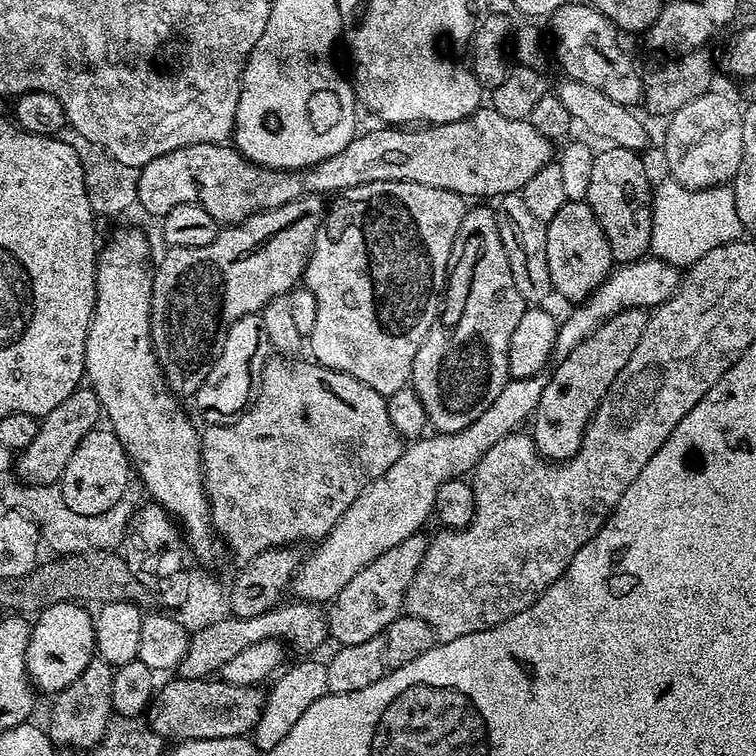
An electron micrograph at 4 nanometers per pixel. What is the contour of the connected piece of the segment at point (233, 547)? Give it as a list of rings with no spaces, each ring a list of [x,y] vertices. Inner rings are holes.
[[[300,358],[269,359],[262,370],[260,387],[256,389],[256,398],[250,407],[233,424],[213,424],[205,427],[200,437],[204,493],[208,495],[212,526],[216,529],[216,535],[222,541],[225,549],[229,553],[233,552],[240,562],[253,560],[258,554],[271,548],[299,545],[299,540],[312,540],[311,542],[323,540],[324,535],[336,525],[338,518],[342,518],[342,514],[346,514],[346,510],[350,510],[354,498],[358,498],[358,494],[362,494],[362,490],[366,490],[366,486],[370,486],[370,482],[374,482],[379,476],[386,474],[386,470],[390,470],[390,466],[394,466],[394,462],[398,462],[398,458],[406,447],[398,430],[394,430],[394,426],[390,422],[387,399],[382,394],[378,394],[378,390],[366,386],[366,382],[358,382],[358,378],[354,378],[350,374],[335,372],[311,359],[296,359]]]

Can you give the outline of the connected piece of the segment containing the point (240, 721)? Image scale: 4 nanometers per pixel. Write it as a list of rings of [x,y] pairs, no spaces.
[[[173,678],[155,693],[150,708],[150,727],[165,741],[198,738],[234,738],[248,736],[256,729],[262,714],[266,692],[260,686],[238,686],[219,678],[181,680]]]

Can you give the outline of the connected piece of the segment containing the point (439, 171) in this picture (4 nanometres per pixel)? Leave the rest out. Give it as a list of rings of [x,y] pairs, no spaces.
[[[481,106],[458,122],[429,124],[427,126],[376,126],[369,132],[361,131],[338,154],[326,158],[309,168],[289,170],[286,168],[264,168],[247,160],[231,143],[191,144],[170,154],[162,154],[139,169],[137,178],[137,200],[139,210],[163,218],[174,206],[197,204],[216,220],[217,225],[240,224],[259,212],[265,212],[286,202],[294,202],[302,196],[313,194],[343,194],[354,186],[366,182],[418,182],[418,186],[438,186],[438,190],[450,190],[460,196],[492,196],[499,198],[519,193],[520,189],[542,170],[542,166],[553,163],[554,144],[546,139],[528,120],[502,118],[491,106]]]

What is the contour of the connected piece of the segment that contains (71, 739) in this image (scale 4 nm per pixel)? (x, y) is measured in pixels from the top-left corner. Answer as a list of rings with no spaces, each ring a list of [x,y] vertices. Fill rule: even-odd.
[[[93,656],[92,661],[66,686],[66,690],[55,693],[52,713],[48,716],[46,731],[57,749],[87,748],[92,750],[100,744],[107,732],[108,724],[114,717],[110,702],[110,686],[114,686],[114,668],[100,656]]]

